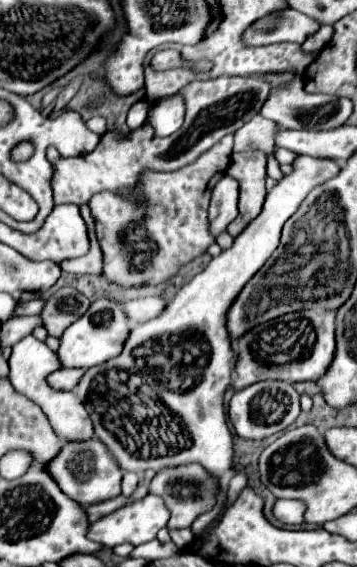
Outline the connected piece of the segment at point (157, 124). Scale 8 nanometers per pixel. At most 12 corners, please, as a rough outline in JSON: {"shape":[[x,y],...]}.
{"shape":[[181,96],[149,106],[155,136],[179,130],[185,116]]}

